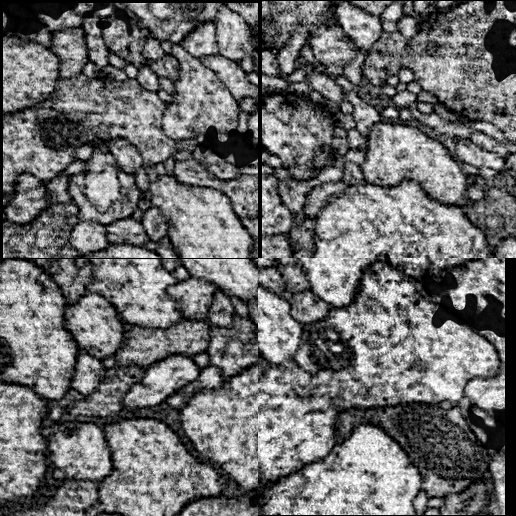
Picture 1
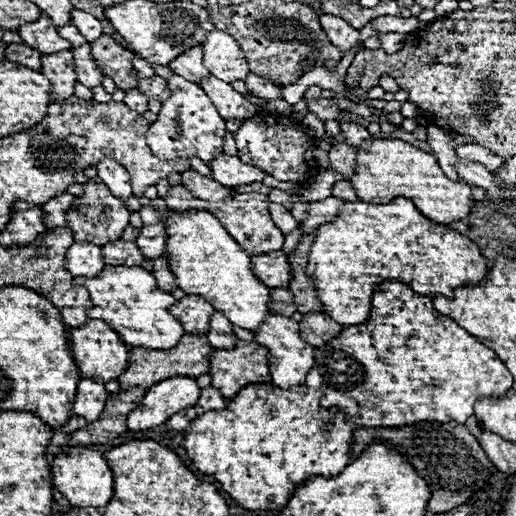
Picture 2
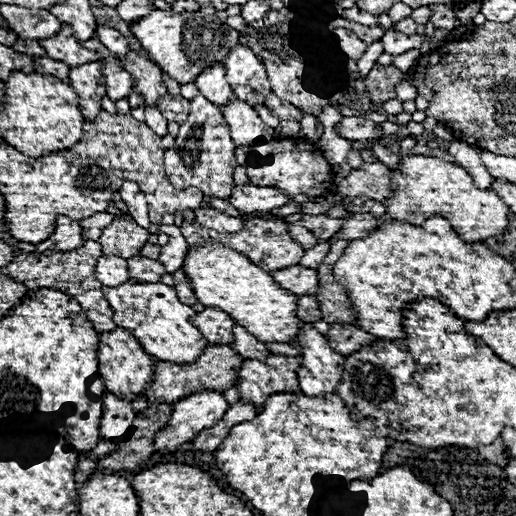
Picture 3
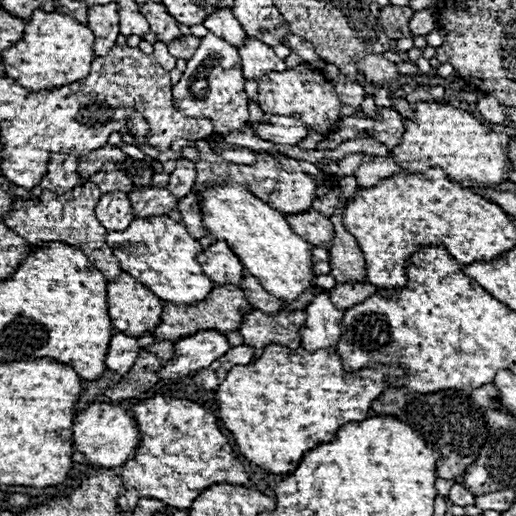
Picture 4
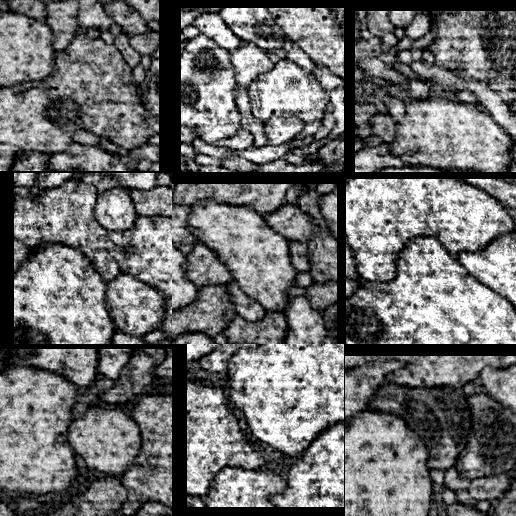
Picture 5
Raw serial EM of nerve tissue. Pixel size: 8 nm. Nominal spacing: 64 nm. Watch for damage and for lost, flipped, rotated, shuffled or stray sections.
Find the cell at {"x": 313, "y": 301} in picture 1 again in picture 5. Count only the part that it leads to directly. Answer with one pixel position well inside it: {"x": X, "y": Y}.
{"x": 321, "y": 295}

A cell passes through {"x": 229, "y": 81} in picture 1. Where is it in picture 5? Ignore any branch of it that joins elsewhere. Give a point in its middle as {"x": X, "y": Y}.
{"x": 250, "y": 61}

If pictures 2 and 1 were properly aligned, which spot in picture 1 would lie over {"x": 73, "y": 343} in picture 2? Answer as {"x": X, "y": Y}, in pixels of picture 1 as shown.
{"x": 78, "y": 319}

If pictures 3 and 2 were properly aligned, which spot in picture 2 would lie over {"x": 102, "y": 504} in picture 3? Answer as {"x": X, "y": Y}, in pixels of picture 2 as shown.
{"x": 79, "y": 478}

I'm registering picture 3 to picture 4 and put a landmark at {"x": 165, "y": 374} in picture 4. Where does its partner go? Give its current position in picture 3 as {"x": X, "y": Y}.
{"x": 167, "y": 441}

